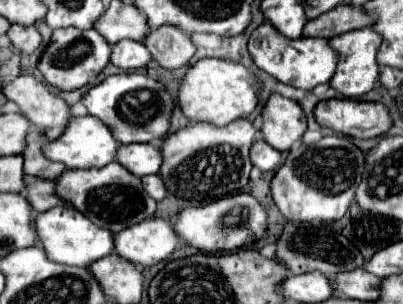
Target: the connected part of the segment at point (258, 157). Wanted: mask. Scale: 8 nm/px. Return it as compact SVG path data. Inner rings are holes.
M256 141L252 145L252 165L258 167L262 173L276 171L282 165L282 153L270 147L266 141Z

